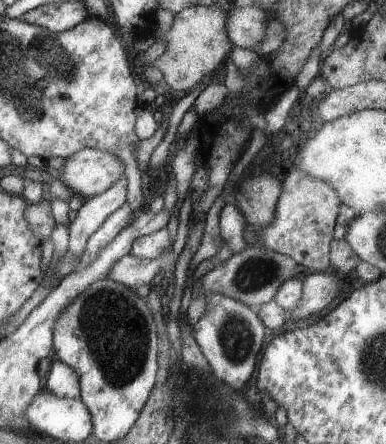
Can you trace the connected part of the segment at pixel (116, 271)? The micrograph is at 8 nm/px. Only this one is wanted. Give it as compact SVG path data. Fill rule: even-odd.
M172 250L165 258L159 255L153 260L138 259L127 253L111 265L107 278L125 285L147 300L149 292L160 285L160 280L165 278L167 269L174 268L176 261Z

